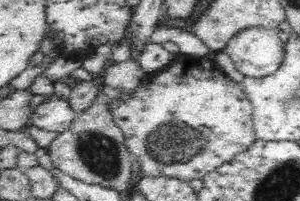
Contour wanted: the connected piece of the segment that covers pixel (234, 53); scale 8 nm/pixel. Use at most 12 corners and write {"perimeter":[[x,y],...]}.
{"perimeter":[[255,26],[223,50],[236,76],[273,74],[284,35]]}

